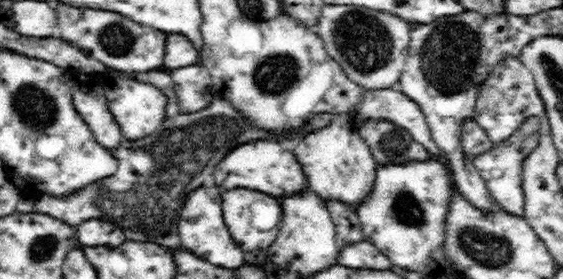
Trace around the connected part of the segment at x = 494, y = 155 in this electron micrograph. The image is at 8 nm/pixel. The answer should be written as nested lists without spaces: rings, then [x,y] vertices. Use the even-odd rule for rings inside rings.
[[[529,116],[519,126],[519,130],[515,134],[511,134],[505,142],[494,143],[493,149],[489,150],[489,152],[483,152],[483,154],[470,157],[477,171],[484,178],[486,187],[496,203],[511,214],[523,214],[525,195],[523,195],[522,187],[522,166],[524,160],[538,145],[539,129],[539,118],[537,116]]]

